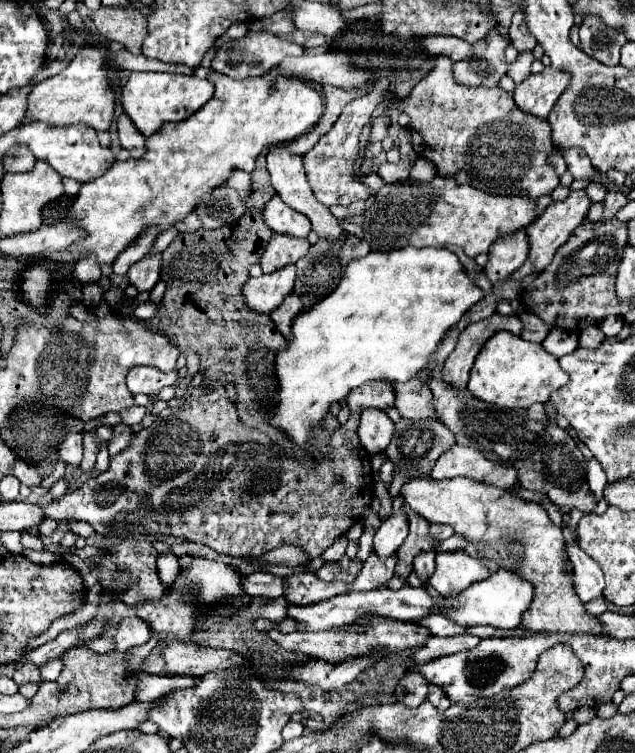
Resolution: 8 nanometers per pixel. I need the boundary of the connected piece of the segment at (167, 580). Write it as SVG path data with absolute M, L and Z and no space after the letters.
M164 552L158 556L158 576L162 580L164 586L172 584L172 580L176 578L180 566L178 566L178 558L172 552Z

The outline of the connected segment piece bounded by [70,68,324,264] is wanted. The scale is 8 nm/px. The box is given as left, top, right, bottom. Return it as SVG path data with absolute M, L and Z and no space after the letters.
M278 68L244 80L234 80L222 72L210 72L208 80L216 86L216 92L204 108L178 124L164 124L160 132L148 138L146 142L146 156L144 158L128 158L126 162L114 162L100 178L82 184L76 202L70 210L70 220L82 226L88 232L88 238L74 244L70 252L74 254L92 254L98 258L98 264L112 264L114 258L138 236L138 232L146 230L148 226L158 226L160 232L174 226L174 222L182 220L192 208L200 202L200 198L216 186L222 186L232 170L254 170L256 156L262 148L292 142L298 136L306 134L308 128L320 120L324 112L324 102L320 92L304 80L294 76L286 76L278 72Z

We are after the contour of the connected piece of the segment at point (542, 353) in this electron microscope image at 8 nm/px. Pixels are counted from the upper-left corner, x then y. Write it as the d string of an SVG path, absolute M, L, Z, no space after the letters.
M496 332L476 356L466 388L480 400L500 408L530 408L536 402L548 402L550 394L566 380L568 376L562 372L558 358L546 352L542 344L530 344L512 332Z

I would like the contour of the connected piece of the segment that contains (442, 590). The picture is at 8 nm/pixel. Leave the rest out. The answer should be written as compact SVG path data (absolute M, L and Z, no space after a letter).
M464 550L438 552L436 570L428 580L428 586L438 590L438 594L442 596L456 596L470 584L486 580L486 576L490 574L490 568L482 560L470 556Z

